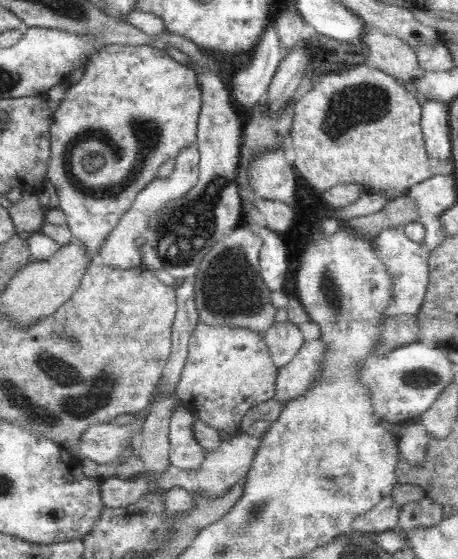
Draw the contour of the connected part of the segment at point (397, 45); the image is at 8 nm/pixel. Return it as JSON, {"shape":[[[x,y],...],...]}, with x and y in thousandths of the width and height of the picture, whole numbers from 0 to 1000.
{"shape":[[[799,41],[790,75],[803,84],[803,111],[873,148],[900,145],[921,131],[906,89],[880,70]]]}

